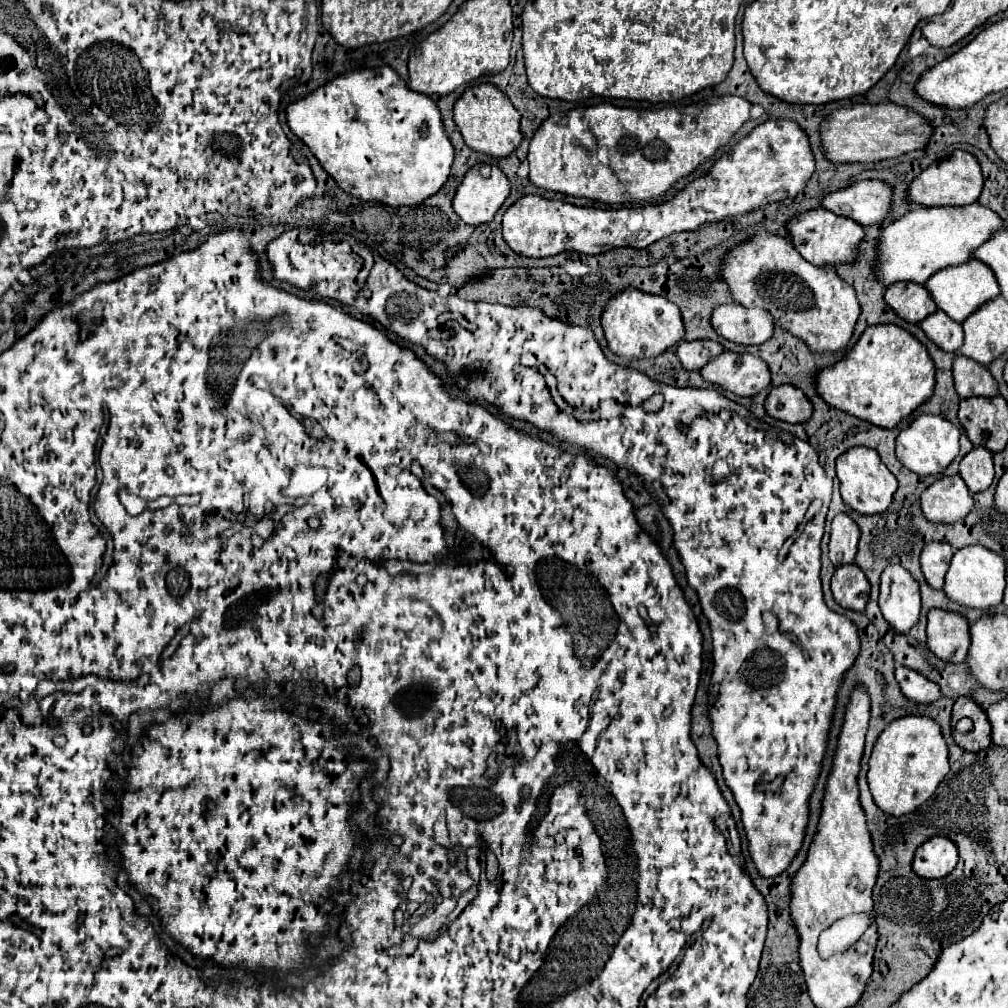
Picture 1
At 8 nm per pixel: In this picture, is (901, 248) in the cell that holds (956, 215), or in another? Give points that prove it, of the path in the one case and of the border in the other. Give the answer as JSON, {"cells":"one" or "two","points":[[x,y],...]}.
{"cells":"one","points":[[931,240]]}

